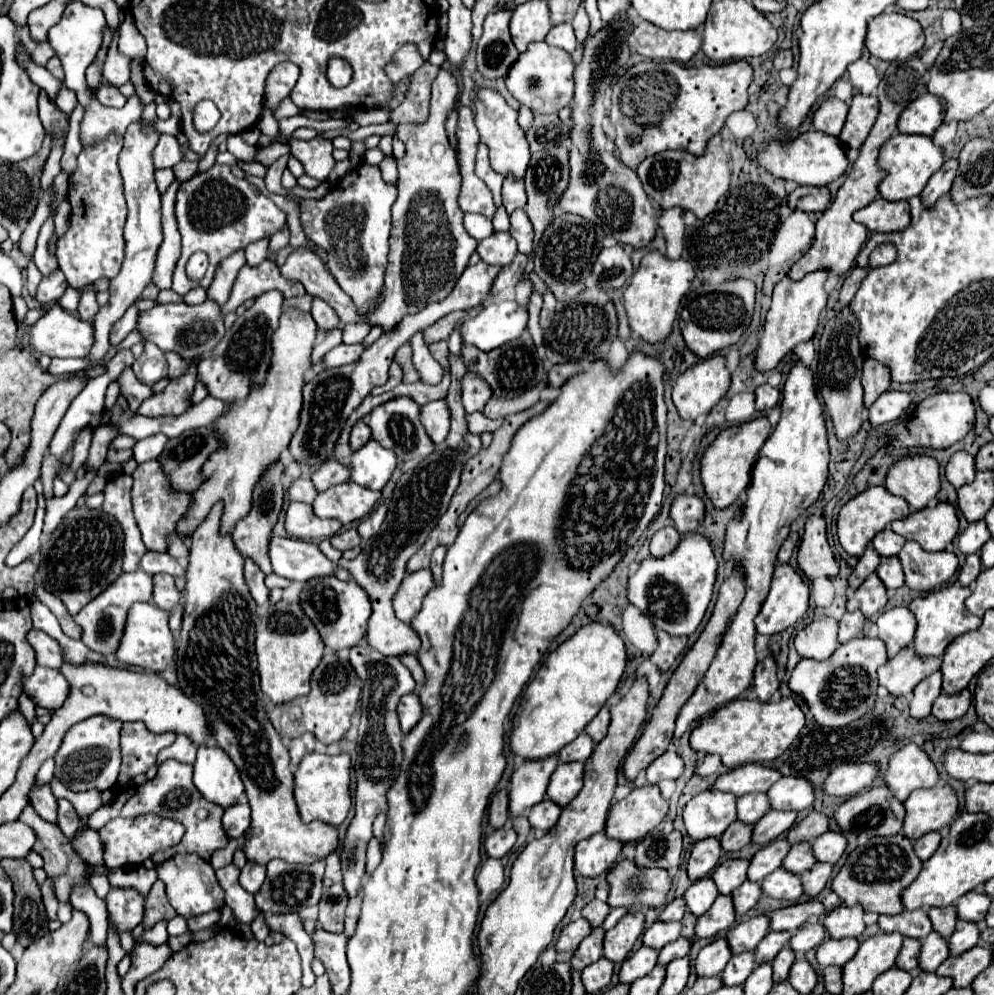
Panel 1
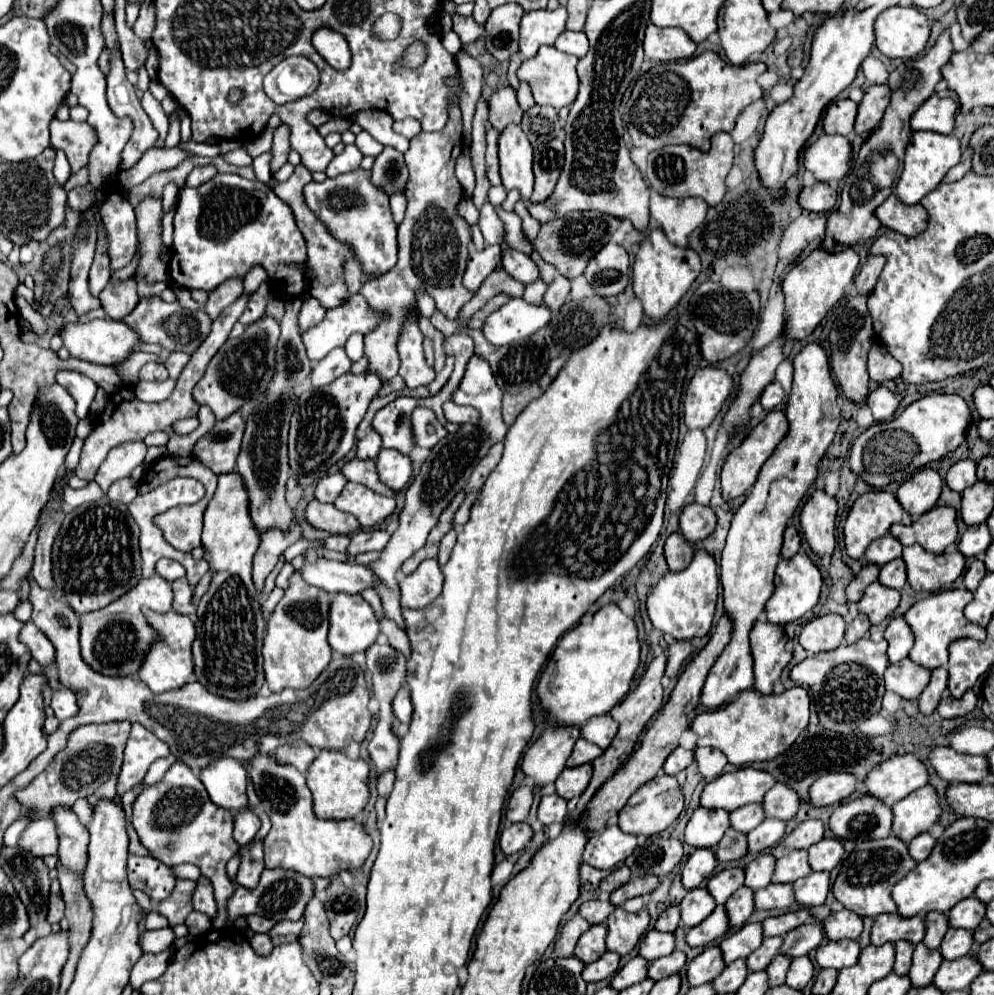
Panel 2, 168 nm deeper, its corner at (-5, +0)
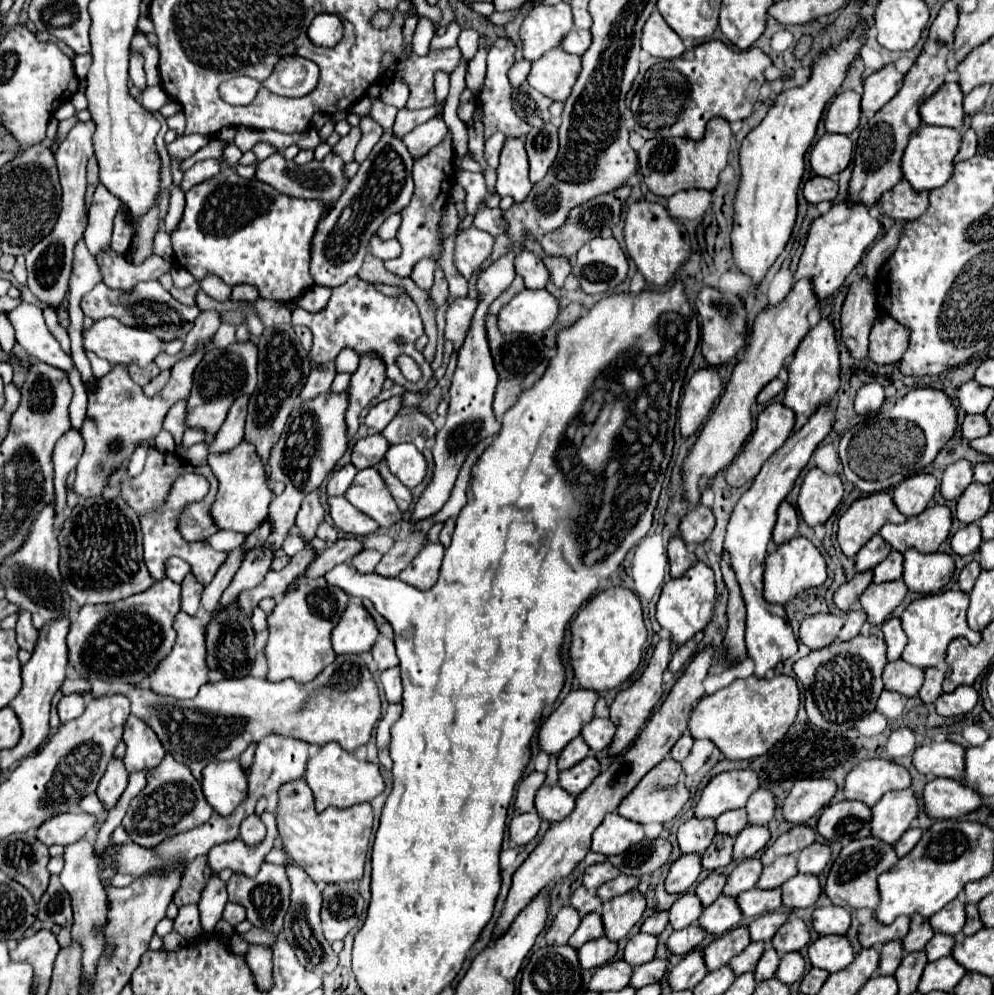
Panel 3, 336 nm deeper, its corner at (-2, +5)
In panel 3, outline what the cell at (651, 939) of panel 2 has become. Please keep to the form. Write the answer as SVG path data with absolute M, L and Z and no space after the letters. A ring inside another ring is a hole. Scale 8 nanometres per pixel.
M635 934L629 938L627 946L625 946L625 952L623 952L623 960L637 968L649 960L653 960L655 956L655 948L657 948L657 936L651 936L651 934Z

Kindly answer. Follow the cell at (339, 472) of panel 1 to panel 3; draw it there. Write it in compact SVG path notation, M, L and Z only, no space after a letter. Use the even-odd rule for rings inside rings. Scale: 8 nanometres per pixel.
M379 462L379 472L381 472L381 476L385 478L385 482L387 482L387 486L389 486L389 490L391 490L391 494L393 494L397 506L399 506L399 510L401 510L401 512L407 512L407 508L409 508L411 502L413 502L413 496L411 496L409 488L403 486L403 484L389 472L389 468L387 468L385 462Z

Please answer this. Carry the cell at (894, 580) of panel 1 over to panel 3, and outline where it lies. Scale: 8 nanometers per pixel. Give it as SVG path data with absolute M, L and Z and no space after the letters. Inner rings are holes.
M893 550L881 564L875 566L873 578L875 582L891 582L903 576L903 554Z

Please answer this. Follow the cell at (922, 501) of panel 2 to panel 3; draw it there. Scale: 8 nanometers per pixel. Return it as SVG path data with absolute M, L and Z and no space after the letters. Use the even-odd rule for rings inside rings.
M917 474L909 480L903 480L893 490L893 502L901 514L911 518L929 506L935 488L937 488L937 480L931 474Z

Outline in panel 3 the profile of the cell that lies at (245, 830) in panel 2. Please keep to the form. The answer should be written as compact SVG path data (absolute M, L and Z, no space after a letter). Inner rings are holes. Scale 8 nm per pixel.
M251 814L241 824L241 840L247 846L257 846L265 840L265 824L257 814Z

